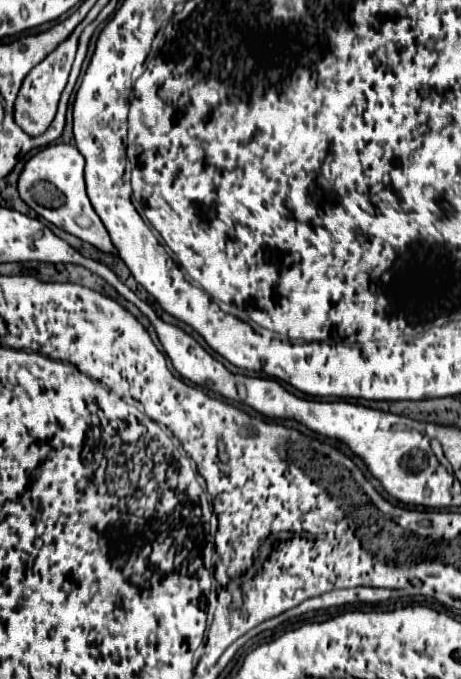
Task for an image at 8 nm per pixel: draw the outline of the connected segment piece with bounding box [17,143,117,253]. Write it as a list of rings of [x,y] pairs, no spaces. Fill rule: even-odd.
[[[67,143],[49,145],[25,163],[17,181],[17,191],[21,199],[45,221],[79,237],[81,241],[95,245],[101,251],[117,253],[115,247],[111,245],[111,239],[107,237],[107,229],[103,229],[103,223],[99,221],[99,215],[91,209],[85,191],[83,169],[85,169],[85,159],[75,145],[67,145]]]

